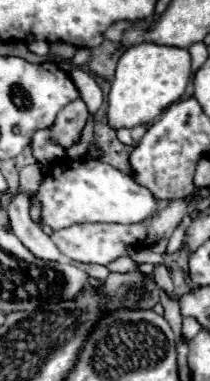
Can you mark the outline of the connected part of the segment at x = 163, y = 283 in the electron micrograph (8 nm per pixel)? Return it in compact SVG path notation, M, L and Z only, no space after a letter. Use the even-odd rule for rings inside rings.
M158 264L158 266L154 268L154 280L156 280L156 284L158 284L158 288L160 288L160 290L164 290L166 294L174 294L174 298L176 298L172 278L170 278L170 274L168 274L168 270L166 270L164 266L160 266L160 264Z

